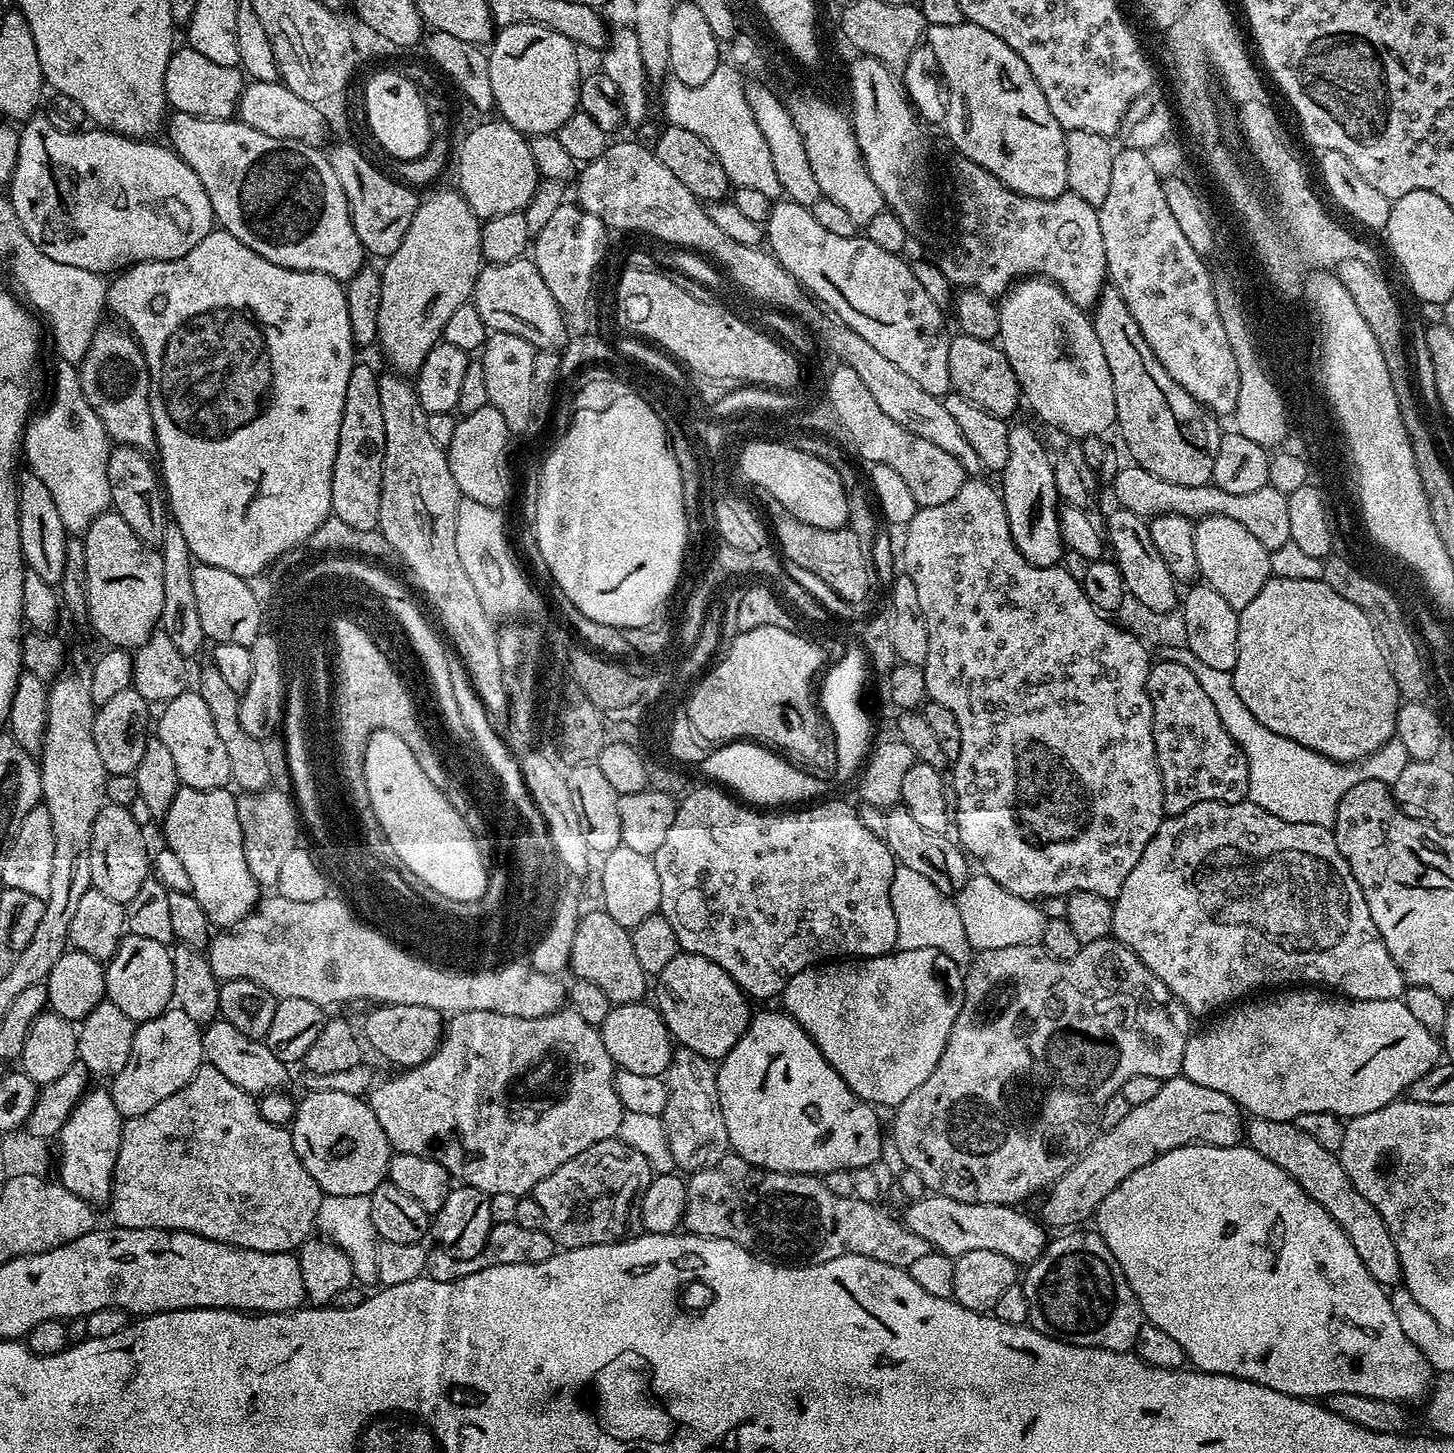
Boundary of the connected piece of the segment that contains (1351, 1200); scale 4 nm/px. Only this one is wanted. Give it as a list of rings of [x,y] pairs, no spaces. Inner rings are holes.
[[[1249,1119],[1246,1143],[1248,1147],[1258,1150],[1262,1158],[1274,1162],[1274,1166],[1282,1166],[1282,1170],[1286,1170],[1286,1174],[1290,1174],[1290,1178],[1294,1178],[1294,1182],[1298,1182],[1298,1186],[1302,1186],[1302,1190],[1306,1190],[1306,1194],[1310,1194],[1310,1198],[1314,1198],[1314,1202],[1318,1202],[1318,1206],[1322,1206],[1322,1210],[1326,1210],[1326,1214],[1330,1214],[1330,1218],[1342,1226],[1346,1238],[1350,1238],[1350,1246],[1354,1246],[1358,1258],[1362,1258],[1362,1266],[1370,1270],[1370,1278],[1388,1290],[1395,1289],[1403,1281],[1398,1246],[1394,1246],[1394,1238],[1390,1238],[1390,1230],[1382,1214],[1378,1214],[1378,1210],[1374,1210],[1374,1206],[1370,1206],[1370,1202],[1358,1194],[1337,1153],[1314,1142],[1310,1134],[1298,1130],[1296,1123],[1291,1120]]]

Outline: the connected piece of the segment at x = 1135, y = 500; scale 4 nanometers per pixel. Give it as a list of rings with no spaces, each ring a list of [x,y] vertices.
[[[1129,463],[1121,466],[1118,474],[1110,481],[1110,488],[1119,507],[1145,518],[1166,514],[1193,518],[1225,516],[1234,518],[1234,522],[1242,522],[1242,526],[1246,526],[1246,530],[1250,530],[1250,534],[1254,534],[1254,538],[1258,538],[1258,542],[1262,542],[1266,549],[1290,543],[1288,497],[1270,487],[1254,490],[1251,494],[1226,494],[1226,490],[1217,488],[1211,482],[1202,486],[1178,486],[1174,482],[1166,482],[1166,478],[1158,478],[1158,474],[1150,474],[1150,470],[1142,470],[1138,465]]]

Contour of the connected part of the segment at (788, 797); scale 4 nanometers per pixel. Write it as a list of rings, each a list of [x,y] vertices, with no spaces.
[[[735,742],[716,748],[698,764],[698,768],[712,779],[709,781],[731,790],[741,801],[756,806],[792,806],[795,800],[812,802],[819,797],[816,795],[823,790],[825,784],[821,777],[811,776],[779,751],[759,742]]]

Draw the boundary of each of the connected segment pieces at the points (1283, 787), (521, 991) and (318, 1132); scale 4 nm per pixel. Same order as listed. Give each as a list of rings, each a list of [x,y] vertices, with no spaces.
[[[1230,678],[1208,679],[1212,680],[1201,679],[1202,690],[1206,690],[1210,702],[1214,702],[1214,710],[1218,710],[1218,718],[1222,718],[1226,734],[1234,738],[1248,763],[1247,799],[1286,822],[1332,828],[1336,822],[1336,807],[1346,790],[1358,786],[1358,782],[1363,780],[1380,780],[1390,786],[1398,774],[1406,770],[1408,755],[1395,738],[1365,760],[1355,764],[1340,764],[1314,750],[1306,750],[1306,746],[1298,746],[1298,742],[1290,738],[1282,738],[1282,734],[1274,734],[1274,730],[1266,730],[1266,726],[1262,726],[1262,722],[1258,722],[1258,718],[1254,718],[1246,706],[1242,706],[1242,698],[1238,698]]]
[[[278,894],[269,896],[272,896],[269,900],[261,899],[241,924],[217,931],[211,937],[206,955],[217,980],[246,978],[250,982],[258,982],[258,986],[270,990],[277,998],[306,998],[306,1002],[321,1006],[344,1004],[347,1000],[376,1000],[372,1002],[430,1006],[430,1010],[438,1010],[442,1014],[486,1010],[514,1018],[549,1016],[561,1011],[569,999],[569,985],[563,984],[560,976],[542,974],[531,963],[504,962],[484,971],[449,970],[421,959],[369,926],[359,927],[353,915],[345,917],[342,930],[333,930],[337,915],[326,909],[324,900],[290,902],[290,898],[282,898]]]
[[[316,1091],[304,1094],[290,1125],[295,1153],[322,1193],[371,1195],[388,1175],[392,1147],[373,1108],[363,1098],[343,1092]]]

